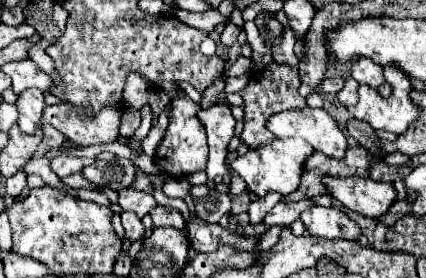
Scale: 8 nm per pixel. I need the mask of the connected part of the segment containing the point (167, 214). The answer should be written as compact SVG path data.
M153 207L153 211L149 211L153 225L155 227L175 227L175 229L185 229L185 219L181 215L181 211L171 209L171 207Z

